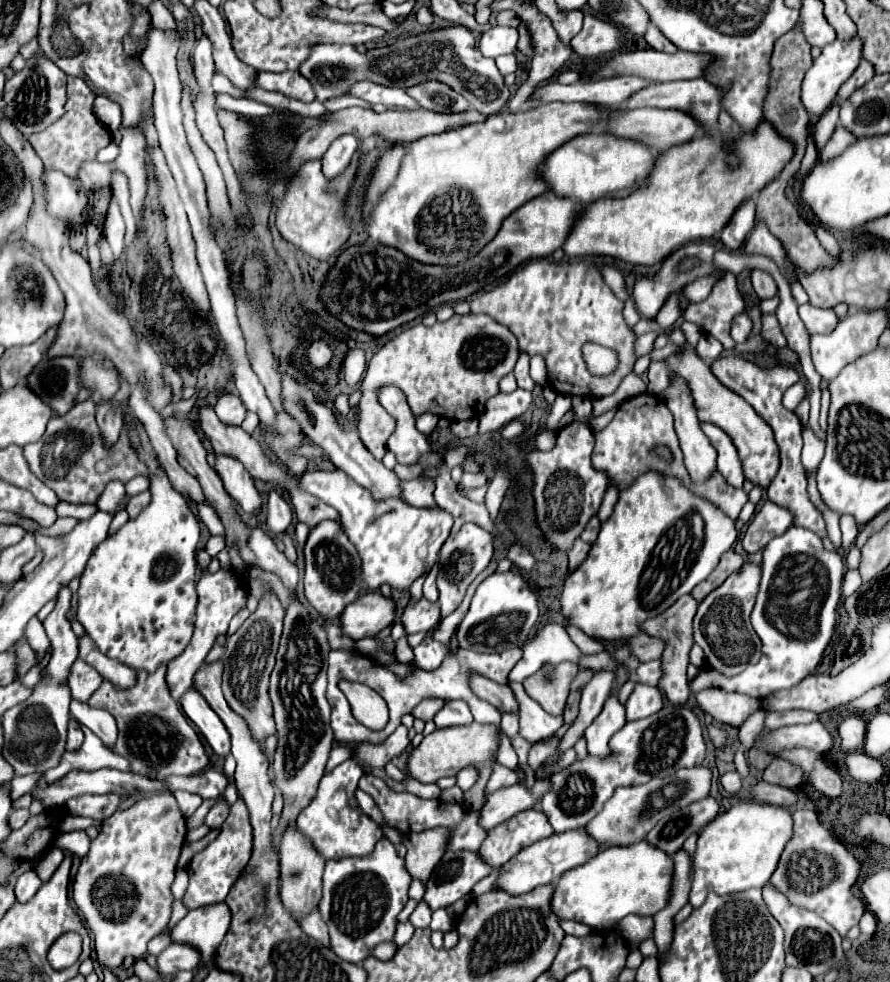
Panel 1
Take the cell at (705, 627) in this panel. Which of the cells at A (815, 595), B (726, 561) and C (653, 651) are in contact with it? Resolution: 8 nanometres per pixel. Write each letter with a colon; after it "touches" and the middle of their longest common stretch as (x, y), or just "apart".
A: touches (754, 632)
B: touches (721, 584)
C: apart

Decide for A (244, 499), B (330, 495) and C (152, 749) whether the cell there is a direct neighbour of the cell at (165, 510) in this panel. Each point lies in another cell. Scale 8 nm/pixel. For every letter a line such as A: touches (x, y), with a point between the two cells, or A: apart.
A: apart
B: apart
C: touches (151, 670)

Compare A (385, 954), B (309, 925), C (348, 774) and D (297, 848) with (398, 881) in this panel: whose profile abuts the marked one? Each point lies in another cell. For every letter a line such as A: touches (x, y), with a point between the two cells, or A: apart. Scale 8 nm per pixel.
A: touches (379, 944)
B: touches (325, 924)
C: touches (356, 857)
D: touches (321, 882)

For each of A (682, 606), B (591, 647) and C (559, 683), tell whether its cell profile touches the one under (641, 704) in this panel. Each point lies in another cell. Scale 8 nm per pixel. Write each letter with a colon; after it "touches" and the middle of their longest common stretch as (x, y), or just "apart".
A: touches (661, 693)
B: apart
C: apart

